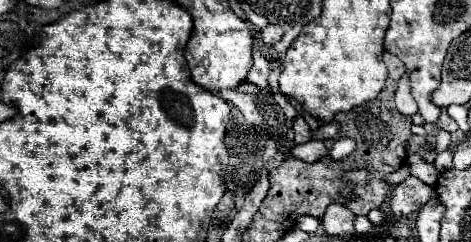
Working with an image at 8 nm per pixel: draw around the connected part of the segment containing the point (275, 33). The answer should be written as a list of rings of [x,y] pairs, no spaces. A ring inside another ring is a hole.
[[[266,26],[264,30],[262,30],[262,40],[266,42],[266,44],[276,44],[276,42],[280,42],[280,38],[284,36],[284,30],[280,28],[280,26]]]

